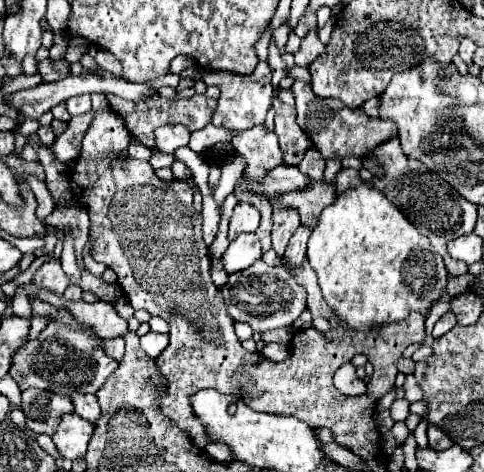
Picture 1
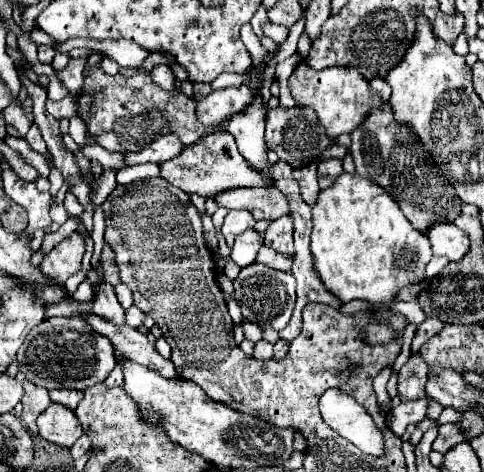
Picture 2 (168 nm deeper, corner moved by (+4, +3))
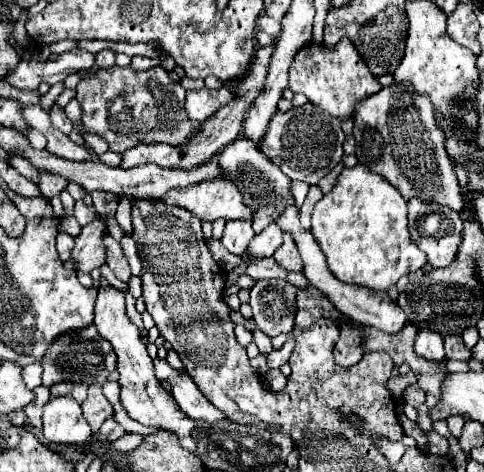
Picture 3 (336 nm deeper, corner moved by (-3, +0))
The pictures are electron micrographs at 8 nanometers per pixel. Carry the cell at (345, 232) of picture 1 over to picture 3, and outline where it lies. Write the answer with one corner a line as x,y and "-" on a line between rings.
361,163
341,171
335,187
315,205
311,221
311,233
327,257
329,271
343,283
387,291
399,277
427,263
423,251
409,239
405,199
387,179

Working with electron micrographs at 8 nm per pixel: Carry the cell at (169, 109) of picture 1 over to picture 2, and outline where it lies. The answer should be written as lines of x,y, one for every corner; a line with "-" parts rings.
94,66
84,74
84,86
78,96
80,116
84,118
88,130
96,136
98,144
110,152
140,152
144,146
152,144
154,138
166,134
166,130
176,132
184,146
196,144
200,136
204,136
204,126
196,118
196,98
186,96
182,92
166,94
158,86
154,86
150,74
138,74
132,78
110,76

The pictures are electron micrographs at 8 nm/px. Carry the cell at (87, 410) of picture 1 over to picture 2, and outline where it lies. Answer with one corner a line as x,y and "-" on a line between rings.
50,390
50,398
54,402
60,402
60,404
68,406
70,410
74,410
78,406
78,402
82,400
82,392
76,392
76,390

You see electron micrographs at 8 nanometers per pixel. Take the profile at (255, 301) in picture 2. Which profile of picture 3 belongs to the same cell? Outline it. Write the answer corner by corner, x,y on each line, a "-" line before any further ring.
269,279
269,281
257,281
251,289
251,301
253,307
253,319
257,327
269,335
277,337
281,333
293,331
295,321
295,293
297,287
281,281
281,279

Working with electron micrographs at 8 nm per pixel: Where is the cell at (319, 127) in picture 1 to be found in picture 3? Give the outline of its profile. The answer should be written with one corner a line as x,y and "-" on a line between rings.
343,37
331,49
323,43
307,43
293,59
293,65
289,69
289,87
293,89
293,93
303,93
313,105
329,111
333,117
339,119
349,117
359,99
371,97
381,89
377,77
369,71
369,67
363,63
361,55
347,37

